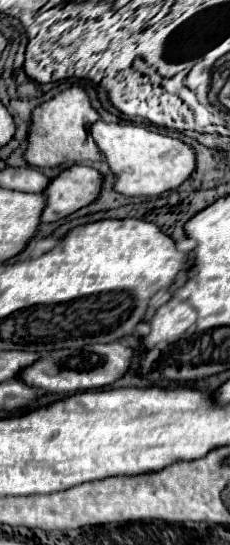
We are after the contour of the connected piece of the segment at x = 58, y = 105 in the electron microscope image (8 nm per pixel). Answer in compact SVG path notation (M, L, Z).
M70 87L58 93L32 111L24 161L32 167L56 167L74 161L100 161L102 153L90 135L90 125L94 121L98 121L98 113L92 109L88 95L80 87Z

